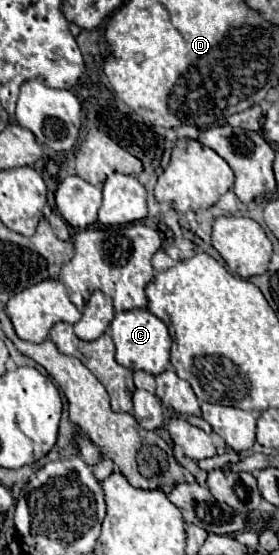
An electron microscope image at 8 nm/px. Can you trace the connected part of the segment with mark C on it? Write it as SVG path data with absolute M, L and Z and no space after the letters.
M131 309L123 313L115 313L115 319L111 321L111 339L117 347L115 359L133 371L147 371L151 375L159 375L165 371L169 363L169 349L171 349L171 337L161 319L157 319L147 309Z

